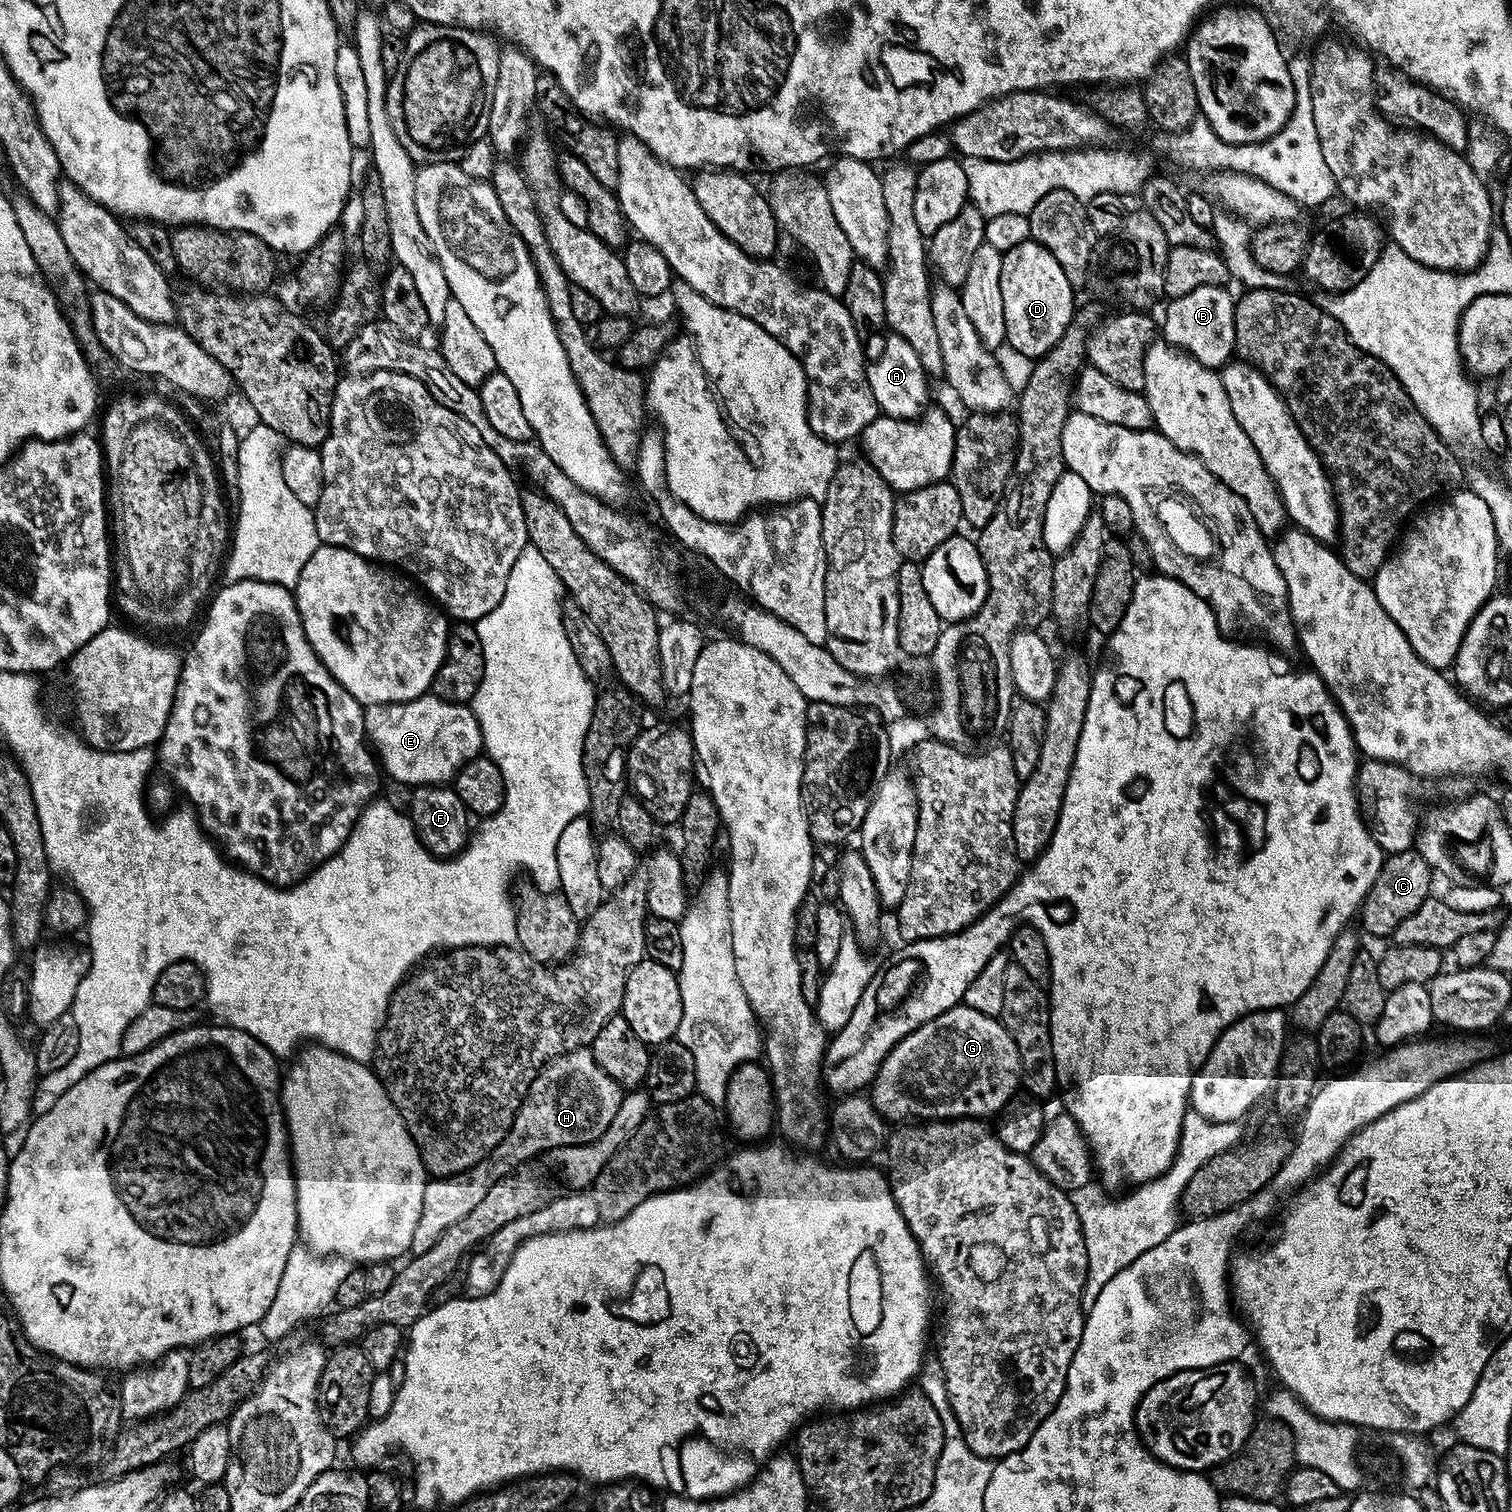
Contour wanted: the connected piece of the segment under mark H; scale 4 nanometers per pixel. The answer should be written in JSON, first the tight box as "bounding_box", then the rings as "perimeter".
{"bounding_box":[411,1047,624,1255],"perimeter":[[[591,1047],[576,1048],[548,1061],[532,1079],[522,1106],[516,1112],[512,1129],[486,1159],[468,1172],[428,1180],[422,1194],[422,1214],[418,1214],[418,1226],[414,1226],[411,1255],[426,1254],[441,1234],[450,1230],[454,1222],[466,1218],[466,1214],[470,1214],[470,1210],[474,1210],[478,1201],[490,1191],[490,1186],[494,1186],[494,1182],[502,1179],[507,1172],[539,1157],[536,1156],[539,1152],[547,1153],[553,1148],[565,1148],[571,1144],[589,1144],[598,1138],[598,1134],[614,1122],[614,1114],[618,1114],[618,1106],[624,1097],[620,1083],[598,1066]]]}

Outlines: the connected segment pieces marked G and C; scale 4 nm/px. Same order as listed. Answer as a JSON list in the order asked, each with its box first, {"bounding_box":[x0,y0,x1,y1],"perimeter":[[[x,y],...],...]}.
[{"bounding_box":[870,1002,1020,1122],"perimeter":[[[961,1002],[946,1010],[946,1014],[938,1014],[938,1018],[918,1026],[918,1030],[906,1034],[893,1046],[871,1082],[870,1099],[888,1122],[908,1122],[913,1118],[920,1122],[992,1118],[1008,1105],[1020,1087],[1019,1054],[1014,1038],[997,1017],[982,1014]]]},{"bounding_box":[1358,850,1432,937],"perimeter":[[[1417,850],[1391,853],[1380,867],[1378,878],[1374,878],[1374,886],[1370,886],[1360,906],[1358,921],[1361,926],[1372,936],[1391,937],[1405,918],[1410,918],[1410,914],[1414,914],[1422,902],[1429,900],[1432,871]]]}]

